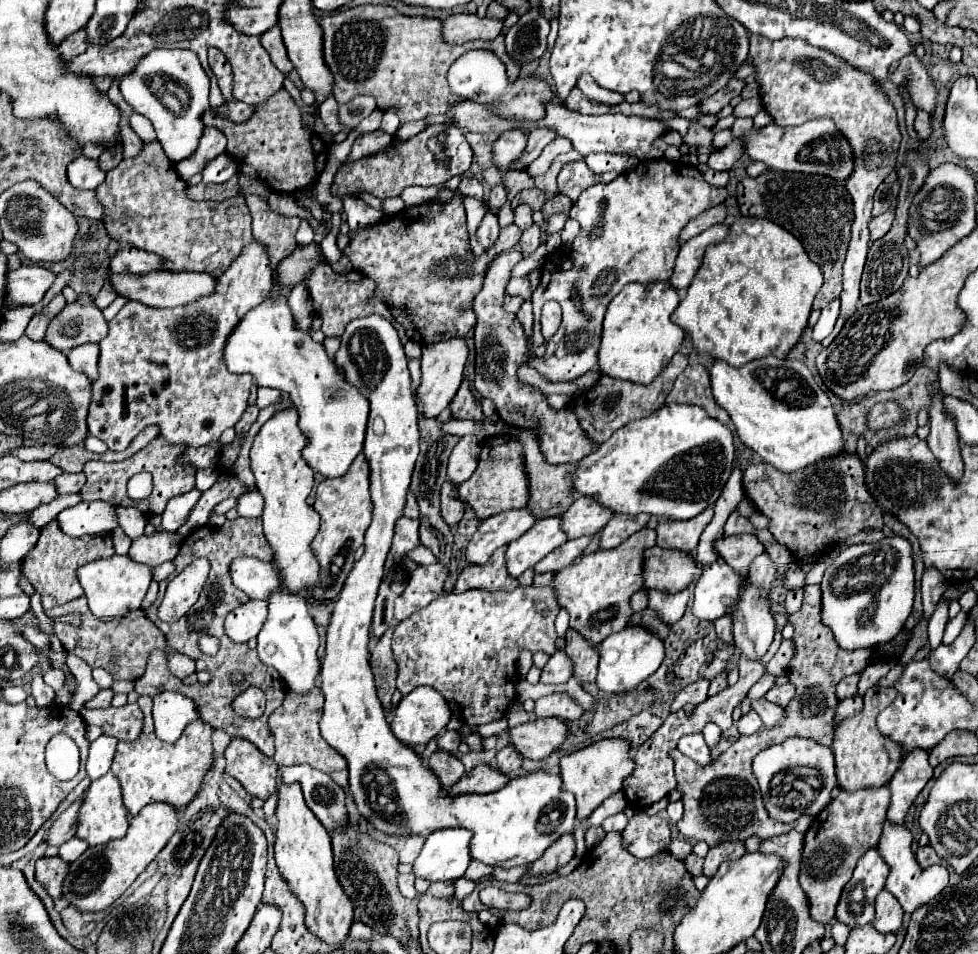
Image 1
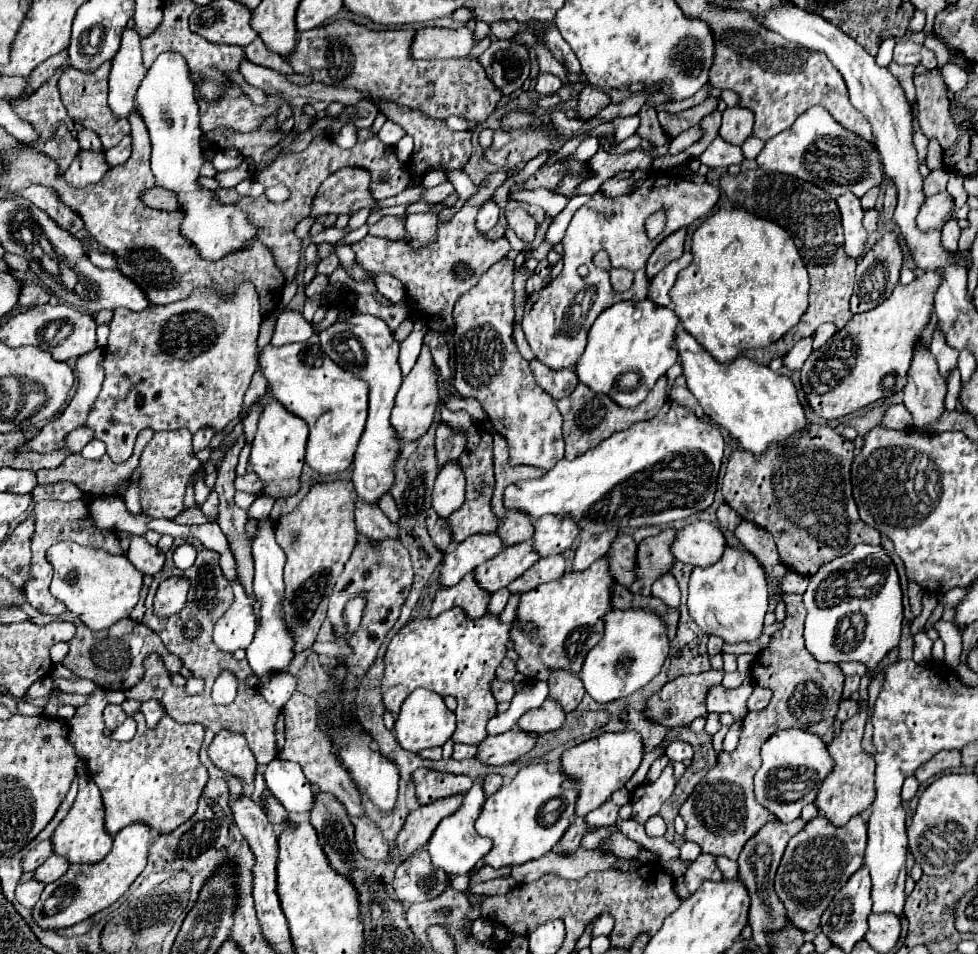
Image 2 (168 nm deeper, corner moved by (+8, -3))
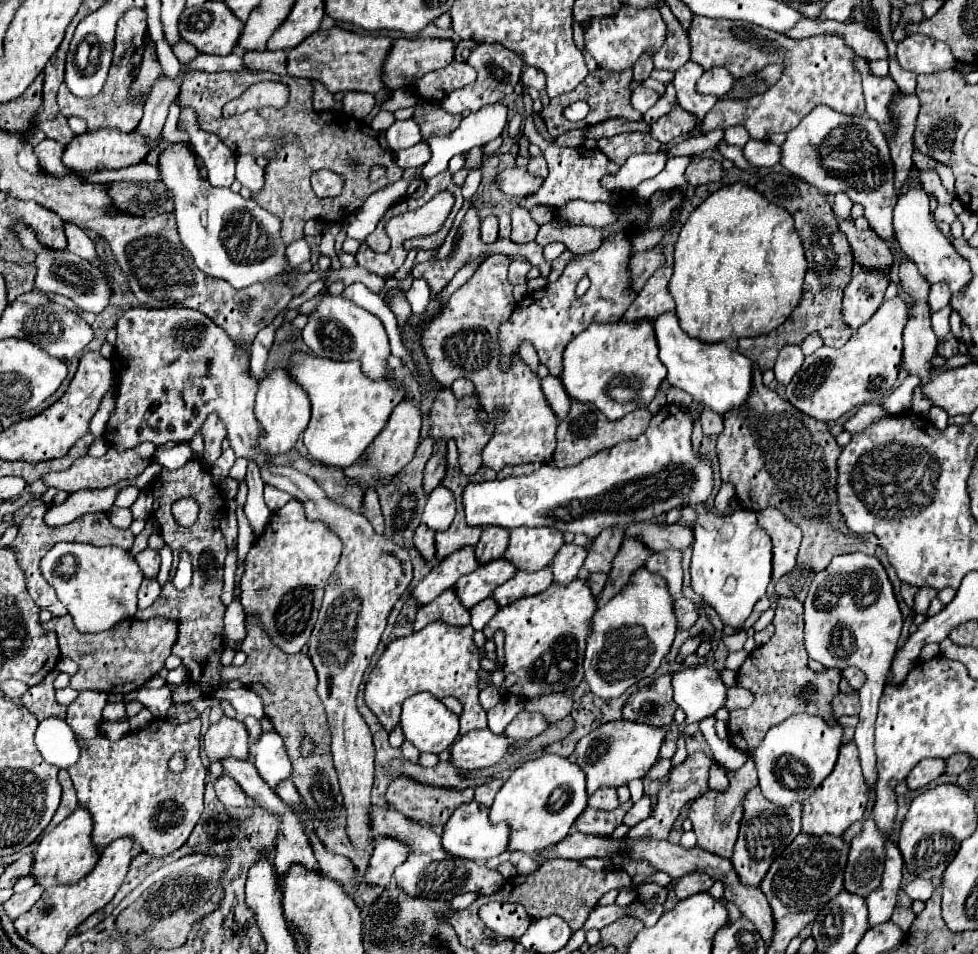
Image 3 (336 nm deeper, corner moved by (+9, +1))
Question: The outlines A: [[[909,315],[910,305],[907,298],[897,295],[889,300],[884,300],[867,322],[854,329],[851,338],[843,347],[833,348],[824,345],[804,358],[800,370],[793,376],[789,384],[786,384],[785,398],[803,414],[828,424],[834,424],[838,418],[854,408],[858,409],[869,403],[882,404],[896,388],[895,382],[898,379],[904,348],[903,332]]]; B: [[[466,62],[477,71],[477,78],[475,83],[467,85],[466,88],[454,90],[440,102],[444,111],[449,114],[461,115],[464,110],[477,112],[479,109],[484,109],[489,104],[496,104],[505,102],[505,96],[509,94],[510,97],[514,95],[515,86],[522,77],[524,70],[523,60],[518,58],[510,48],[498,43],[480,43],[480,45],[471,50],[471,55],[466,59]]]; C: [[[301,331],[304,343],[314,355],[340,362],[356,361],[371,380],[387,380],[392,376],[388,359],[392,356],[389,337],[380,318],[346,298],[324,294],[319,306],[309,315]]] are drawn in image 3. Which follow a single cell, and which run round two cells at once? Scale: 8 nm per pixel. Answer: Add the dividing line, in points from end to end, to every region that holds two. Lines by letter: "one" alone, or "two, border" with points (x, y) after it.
A: one
B: one
C: one

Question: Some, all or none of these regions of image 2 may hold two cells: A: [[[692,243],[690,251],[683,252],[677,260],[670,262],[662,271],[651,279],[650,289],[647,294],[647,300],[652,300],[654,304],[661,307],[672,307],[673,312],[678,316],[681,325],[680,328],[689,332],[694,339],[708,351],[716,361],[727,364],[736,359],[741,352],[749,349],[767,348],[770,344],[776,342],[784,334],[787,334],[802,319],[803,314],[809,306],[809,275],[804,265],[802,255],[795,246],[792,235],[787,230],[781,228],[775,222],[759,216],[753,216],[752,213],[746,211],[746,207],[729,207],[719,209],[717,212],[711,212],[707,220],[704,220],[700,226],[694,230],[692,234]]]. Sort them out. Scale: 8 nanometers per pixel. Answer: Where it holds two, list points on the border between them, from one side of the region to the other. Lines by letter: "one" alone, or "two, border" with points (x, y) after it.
A: two, border (688, 251), (691, 253), (692, 259), (678, 273), (668, 292), (672, 306)

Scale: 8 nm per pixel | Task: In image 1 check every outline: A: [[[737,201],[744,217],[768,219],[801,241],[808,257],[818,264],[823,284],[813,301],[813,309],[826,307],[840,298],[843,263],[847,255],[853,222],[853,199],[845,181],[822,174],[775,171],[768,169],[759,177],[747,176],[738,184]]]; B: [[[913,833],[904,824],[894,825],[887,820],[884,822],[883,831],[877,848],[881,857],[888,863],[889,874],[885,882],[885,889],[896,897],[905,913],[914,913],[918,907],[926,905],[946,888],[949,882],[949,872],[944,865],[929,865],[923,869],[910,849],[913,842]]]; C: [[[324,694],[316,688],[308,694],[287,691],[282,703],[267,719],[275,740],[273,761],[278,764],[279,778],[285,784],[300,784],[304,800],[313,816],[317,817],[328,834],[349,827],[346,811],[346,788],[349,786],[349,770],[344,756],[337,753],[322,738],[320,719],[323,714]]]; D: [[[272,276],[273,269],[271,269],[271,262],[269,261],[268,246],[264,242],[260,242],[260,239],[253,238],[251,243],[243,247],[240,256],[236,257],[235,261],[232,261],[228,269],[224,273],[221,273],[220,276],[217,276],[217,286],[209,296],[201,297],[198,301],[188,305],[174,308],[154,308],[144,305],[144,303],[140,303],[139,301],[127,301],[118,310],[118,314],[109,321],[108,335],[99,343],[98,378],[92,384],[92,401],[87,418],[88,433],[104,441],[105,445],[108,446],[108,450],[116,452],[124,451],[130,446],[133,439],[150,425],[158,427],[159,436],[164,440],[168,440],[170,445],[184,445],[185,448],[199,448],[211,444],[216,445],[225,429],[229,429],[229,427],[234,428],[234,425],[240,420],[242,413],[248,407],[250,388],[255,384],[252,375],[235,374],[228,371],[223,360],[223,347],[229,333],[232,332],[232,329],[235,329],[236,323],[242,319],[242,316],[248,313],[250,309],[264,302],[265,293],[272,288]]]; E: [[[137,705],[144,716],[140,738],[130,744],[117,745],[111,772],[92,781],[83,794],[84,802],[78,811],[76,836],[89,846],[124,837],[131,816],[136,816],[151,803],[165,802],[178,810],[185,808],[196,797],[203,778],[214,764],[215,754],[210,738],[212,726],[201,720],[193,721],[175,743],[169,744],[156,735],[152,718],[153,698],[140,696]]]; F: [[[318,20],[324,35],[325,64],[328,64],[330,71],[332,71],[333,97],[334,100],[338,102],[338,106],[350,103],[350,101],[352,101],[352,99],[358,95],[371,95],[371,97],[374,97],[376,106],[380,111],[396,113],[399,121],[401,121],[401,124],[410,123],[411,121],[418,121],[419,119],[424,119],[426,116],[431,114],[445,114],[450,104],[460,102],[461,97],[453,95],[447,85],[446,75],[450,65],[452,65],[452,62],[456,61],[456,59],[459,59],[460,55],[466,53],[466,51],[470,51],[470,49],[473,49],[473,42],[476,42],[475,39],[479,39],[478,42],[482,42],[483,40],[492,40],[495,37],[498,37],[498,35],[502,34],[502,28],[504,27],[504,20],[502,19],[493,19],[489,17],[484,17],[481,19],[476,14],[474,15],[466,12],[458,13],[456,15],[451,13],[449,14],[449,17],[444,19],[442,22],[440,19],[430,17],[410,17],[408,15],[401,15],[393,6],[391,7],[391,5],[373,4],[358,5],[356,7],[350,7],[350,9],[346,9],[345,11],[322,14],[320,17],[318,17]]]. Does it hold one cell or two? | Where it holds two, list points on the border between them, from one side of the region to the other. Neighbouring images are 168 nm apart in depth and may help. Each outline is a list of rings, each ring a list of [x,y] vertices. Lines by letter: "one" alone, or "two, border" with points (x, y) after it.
A: one
B: one
C: two, border (279, 768), (284, 765), (310, 764), (325, 772), (345, 789)
D: one
E: two, border (111, 771), (119, 780), (123, 804), (130, 816)
F: two, border (443, 22), (442, 36), (449, 43), (461, 44), (468, 40), (473, 41)

